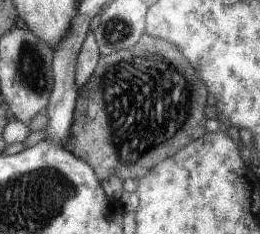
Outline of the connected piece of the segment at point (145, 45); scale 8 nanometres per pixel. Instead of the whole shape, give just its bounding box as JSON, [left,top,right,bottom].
[66,32,207,182]

